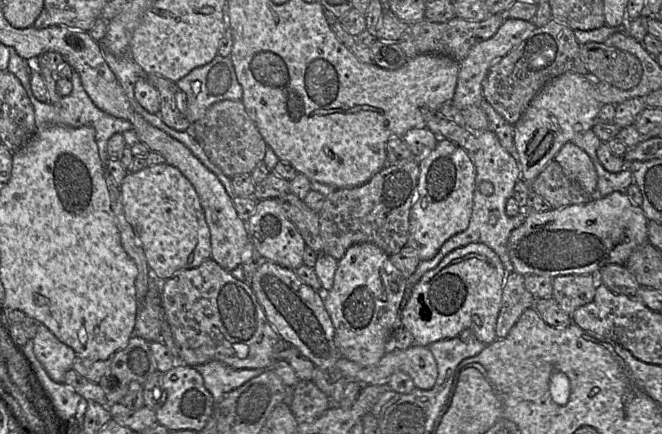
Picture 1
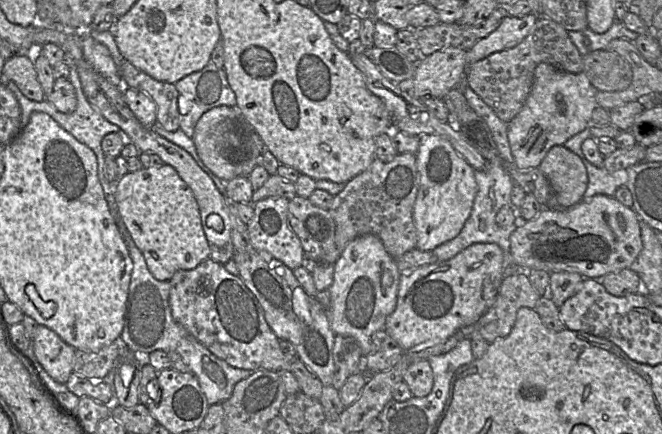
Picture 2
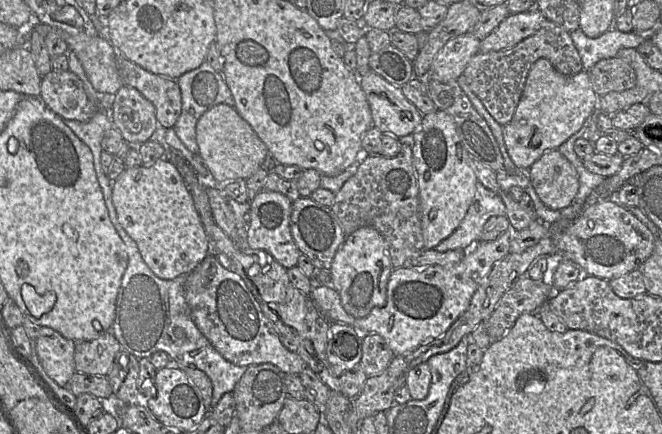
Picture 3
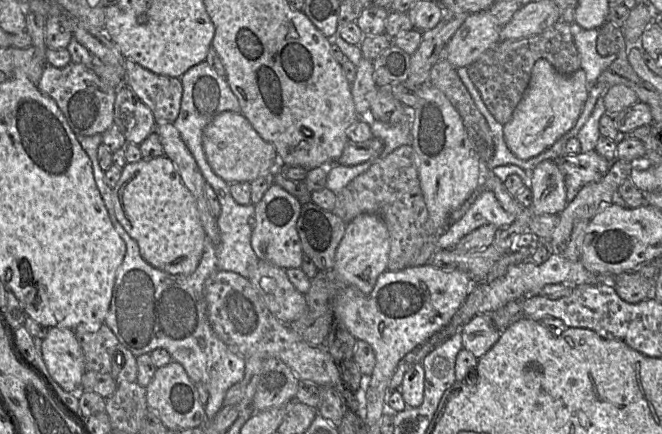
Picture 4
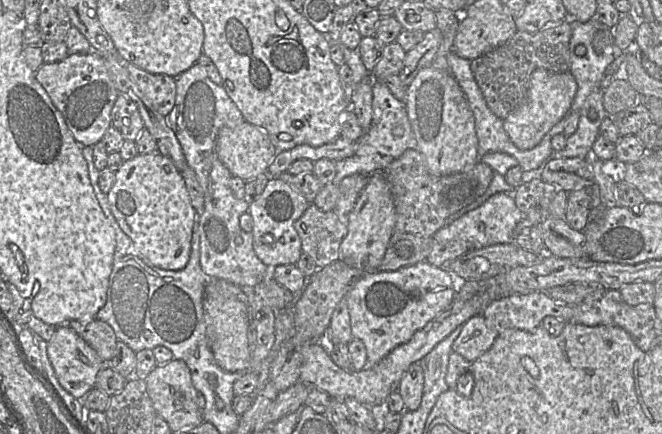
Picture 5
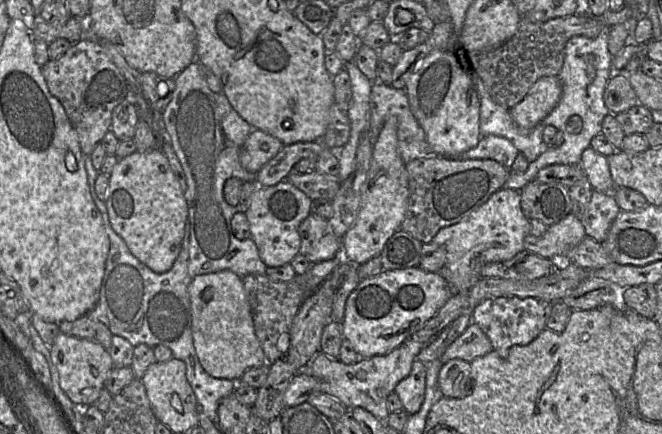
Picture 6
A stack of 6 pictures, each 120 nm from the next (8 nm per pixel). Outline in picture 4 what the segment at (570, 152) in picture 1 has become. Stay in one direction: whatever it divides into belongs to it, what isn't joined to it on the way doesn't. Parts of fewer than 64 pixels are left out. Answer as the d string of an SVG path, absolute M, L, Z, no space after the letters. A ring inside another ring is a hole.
M544 160L530 172L533 215L559 214L567 205L565 177L556 161Z

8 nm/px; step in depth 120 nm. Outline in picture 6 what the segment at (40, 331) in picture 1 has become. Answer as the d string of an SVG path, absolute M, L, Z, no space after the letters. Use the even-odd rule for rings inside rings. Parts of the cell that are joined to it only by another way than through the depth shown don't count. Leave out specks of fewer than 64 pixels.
M61 332L50 346L50 359L57 370L60 388L74 404L79 406L92 405L114 367L109 353L100 344Z

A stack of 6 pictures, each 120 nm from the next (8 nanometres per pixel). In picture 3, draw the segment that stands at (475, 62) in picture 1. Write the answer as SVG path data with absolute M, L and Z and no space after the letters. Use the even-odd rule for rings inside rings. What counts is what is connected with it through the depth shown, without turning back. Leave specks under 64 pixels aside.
M536 8L518 14L510 14L480 42L479 53L502 51L516 46L531 36L546 21Z

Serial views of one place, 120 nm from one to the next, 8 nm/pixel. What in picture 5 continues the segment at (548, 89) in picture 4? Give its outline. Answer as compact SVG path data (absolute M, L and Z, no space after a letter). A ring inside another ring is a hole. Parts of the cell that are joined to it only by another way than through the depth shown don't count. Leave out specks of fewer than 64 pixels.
M543 68L534 70L525 98L504 119L504 129L513 144L520 150L530 150L537 146L546 133L567 115L576 92L577 82L569 71L555 73Z

